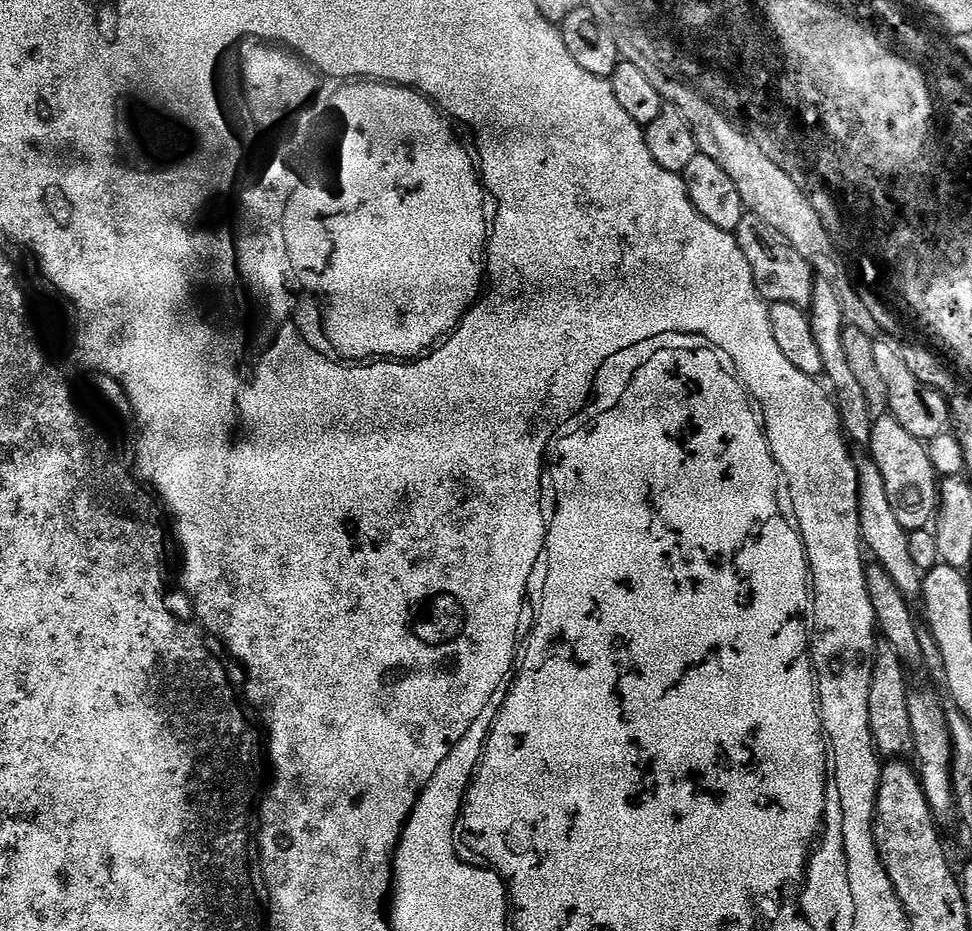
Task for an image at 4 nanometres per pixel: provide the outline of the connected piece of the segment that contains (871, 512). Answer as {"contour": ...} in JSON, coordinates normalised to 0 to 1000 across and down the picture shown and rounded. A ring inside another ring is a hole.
{"contour":[[[893,488],[882,489],[880,495],[885,531],[885,579],[888,588],[895,597],[897,592],[896,600],[905,606],[912,617],[916,617],[916,621],[930,640],[945,641],[949,636],[949,617],[944,608],[940,608],[940,599],[936,595],[935,571],[924,562],[920,544],[916,544],[916,531],[912,531],[912,517],[907,513],[907,505],[903,505],[903,501]]]}

